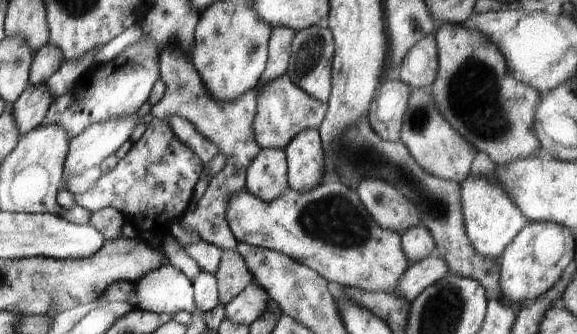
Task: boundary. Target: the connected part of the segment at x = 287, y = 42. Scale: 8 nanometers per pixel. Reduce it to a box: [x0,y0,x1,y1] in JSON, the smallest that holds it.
[255,26,295,91]

